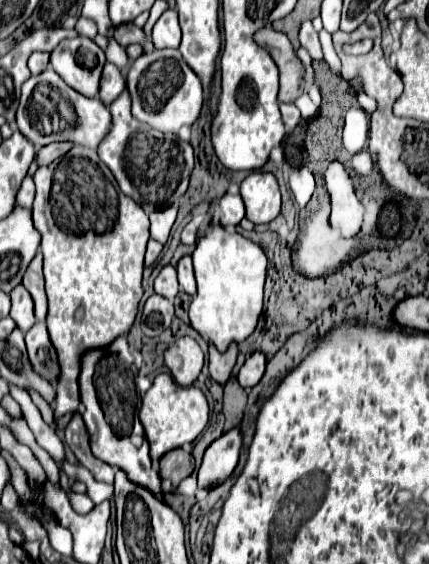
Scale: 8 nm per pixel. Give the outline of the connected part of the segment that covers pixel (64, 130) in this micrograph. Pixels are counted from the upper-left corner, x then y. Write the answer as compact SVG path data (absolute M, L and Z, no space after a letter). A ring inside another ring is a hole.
M45 69L41 75L31 75L23 87L21 87L21 99L17 107L17 129L35 145L43 147L53 141L73 141L77 145L85 147L97 147L101 139L107 135L111 127L111 115L109 109L101 103L99 97L85 97L71 87L67 87L61 79L51 79L51 69ZM29 103L47 103L45 121L37 115L37 111L31 111Z

